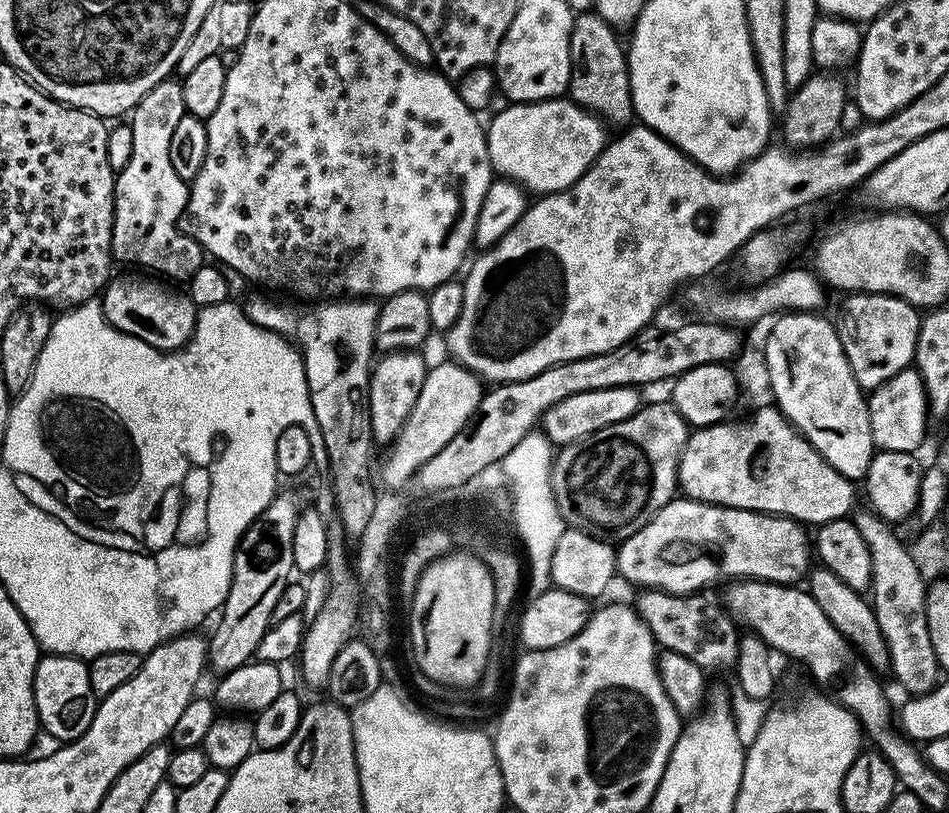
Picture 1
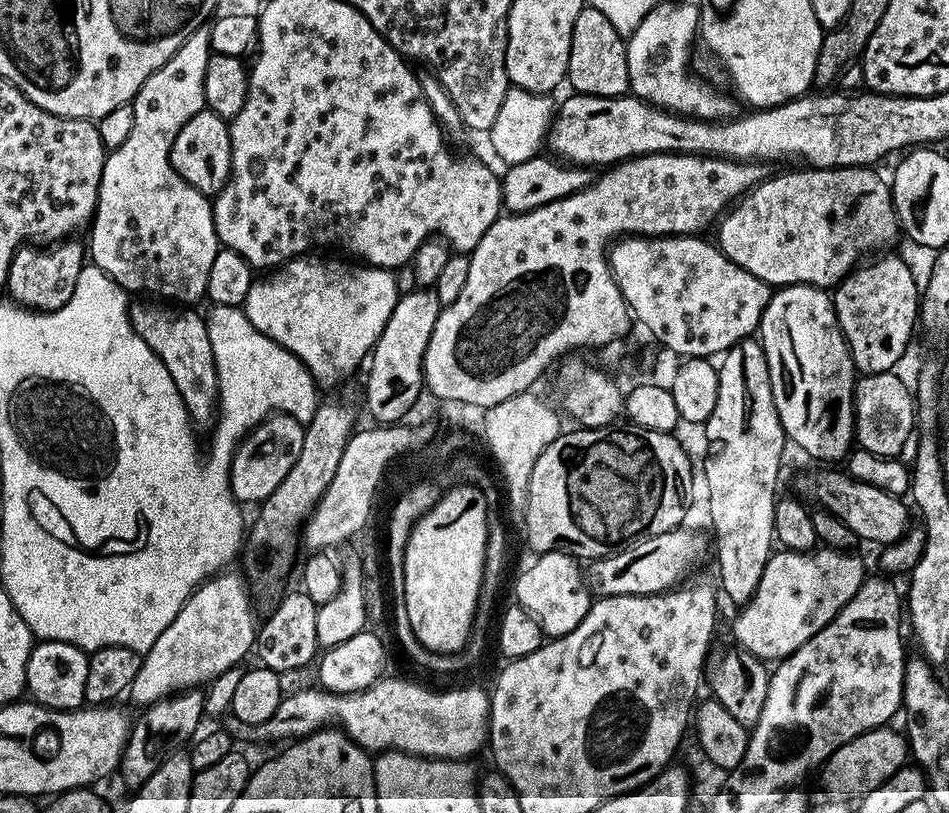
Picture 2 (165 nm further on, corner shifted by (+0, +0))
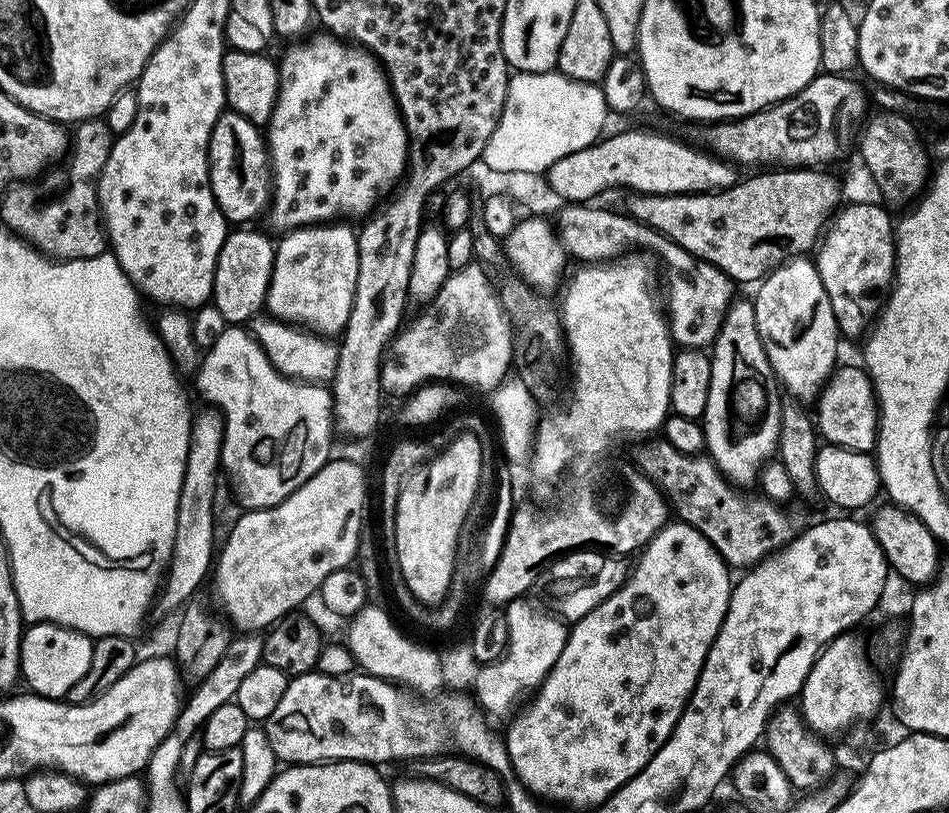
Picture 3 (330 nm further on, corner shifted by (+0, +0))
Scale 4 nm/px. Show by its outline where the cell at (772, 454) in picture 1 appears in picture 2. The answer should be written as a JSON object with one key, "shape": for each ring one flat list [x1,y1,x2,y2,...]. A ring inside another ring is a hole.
{"shape":[[847,471,812,472,804,480,804,488,820,503,817,505,823,511,834,514,839,520,846,522,846,526,850,526,850,530,861,541,873,540,877,546,890,545,900,539,910,527,910,508,901,497,886,494,878,490,878,486,858,482,849,476]]}

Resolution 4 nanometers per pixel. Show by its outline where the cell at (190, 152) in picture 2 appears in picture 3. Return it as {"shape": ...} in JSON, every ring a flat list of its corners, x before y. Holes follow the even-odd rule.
{"shape":[[226,110,218,118,208,143,208,177,212,193,225,220,244,226,255,216,263,217,272,199,272,169,268,146,261,129,242,114]]}

